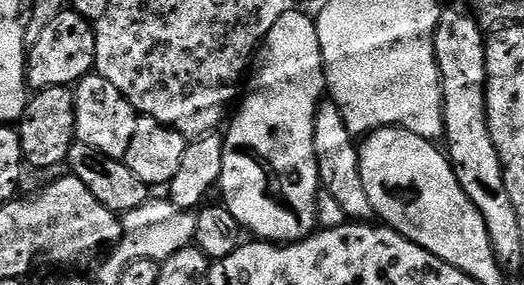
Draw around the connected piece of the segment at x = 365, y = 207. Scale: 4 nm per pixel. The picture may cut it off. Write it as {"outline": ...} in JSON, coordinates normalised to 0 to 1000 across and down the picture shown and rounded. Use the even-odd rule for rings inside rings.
{"outline":[[[632,351],[613,354],[603,386],[599,547],[607,575],[613,656],[622,670],[624,691],[645,702],[645,716],[653,716],[658,768],[702,779],[712,761],[712,744],[706,688],[698,688],[698,646],[691,639],[687,516],[668,449],[660,449],[660,421],[653,414],[653,393]]]}

